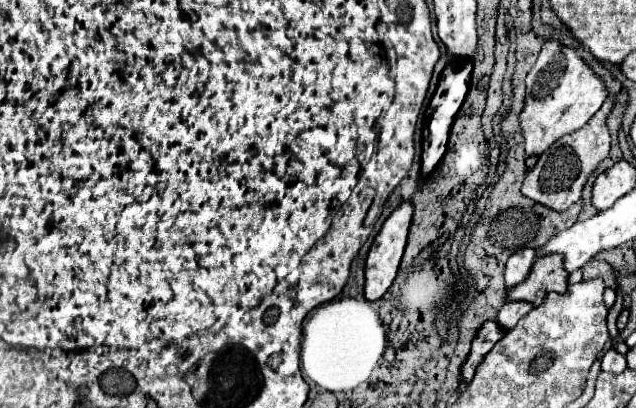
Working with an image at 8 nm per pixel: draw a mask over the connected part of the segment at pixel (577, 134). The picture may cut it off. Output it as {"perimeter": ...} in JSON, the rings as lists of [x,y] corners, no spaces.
{"perimeter":[[[609,96],[605,100],[605,104],[593,114],[593,118],[579,130],[565,134],[563,138],[559,138],[547,152],[543,152],[537,160],[537,164],[533,166],[533,170],[529,170],[521,192],[551,208],[551,210],[567,210],[571,204],[575,204],[581,198],[583,186],[587,182],[587,178],[591,176],[591,172],[597,168],[599,162],[603,162],[609,156],[609,148],[611,148],[611,136],[609,136],[609,128],[605,124],[607,116],[611,114],[615,106],[615,98]]]}

